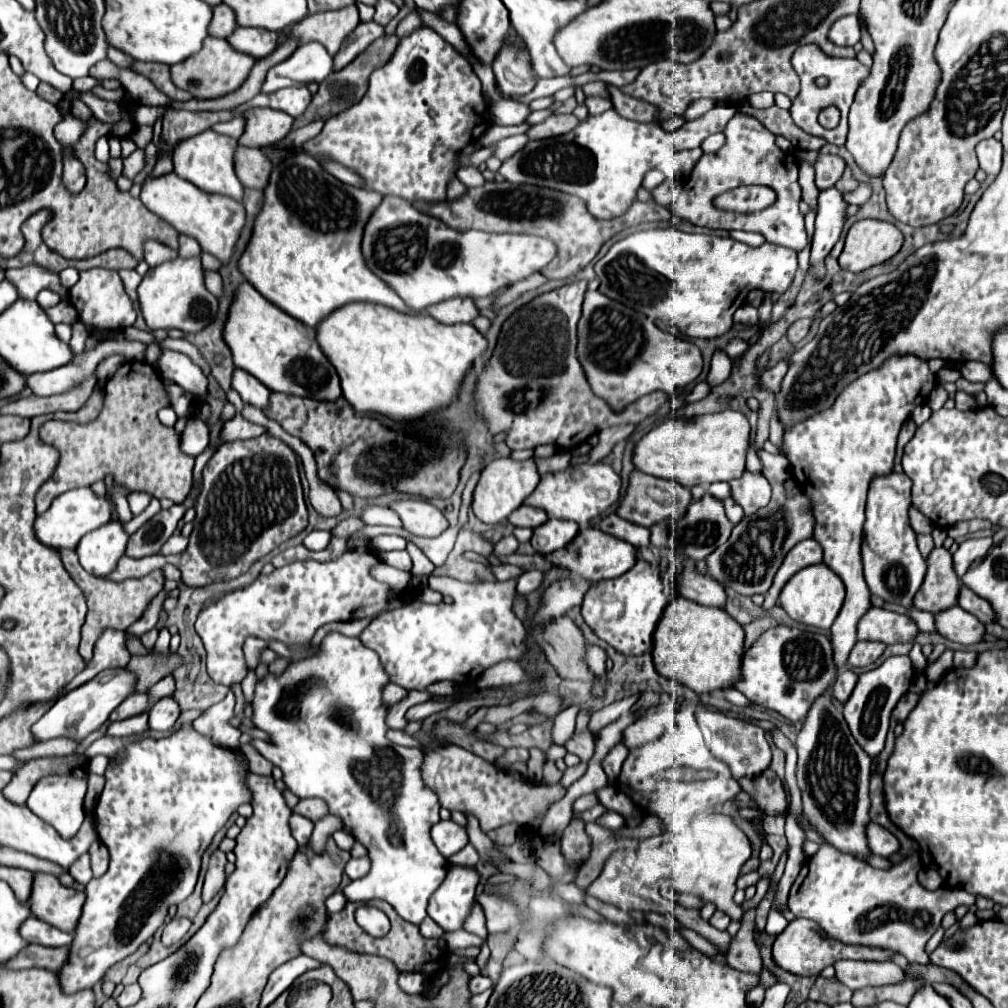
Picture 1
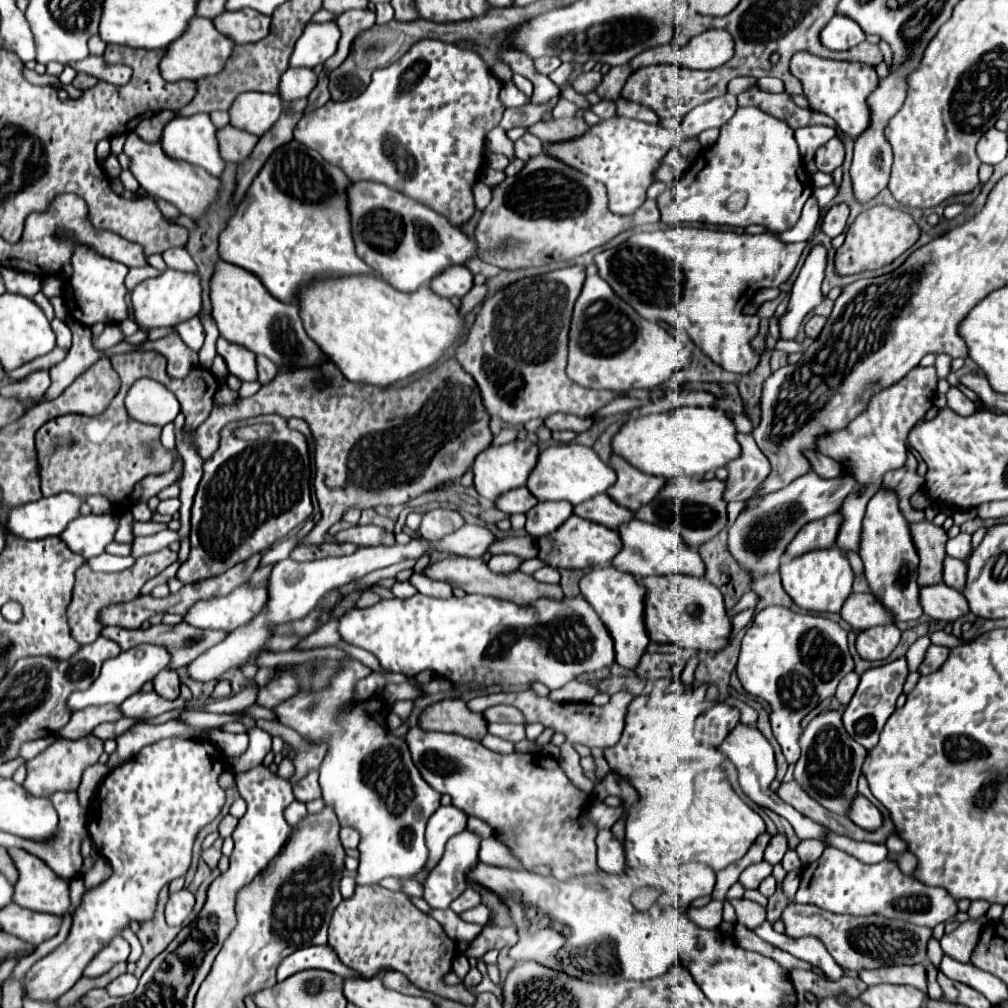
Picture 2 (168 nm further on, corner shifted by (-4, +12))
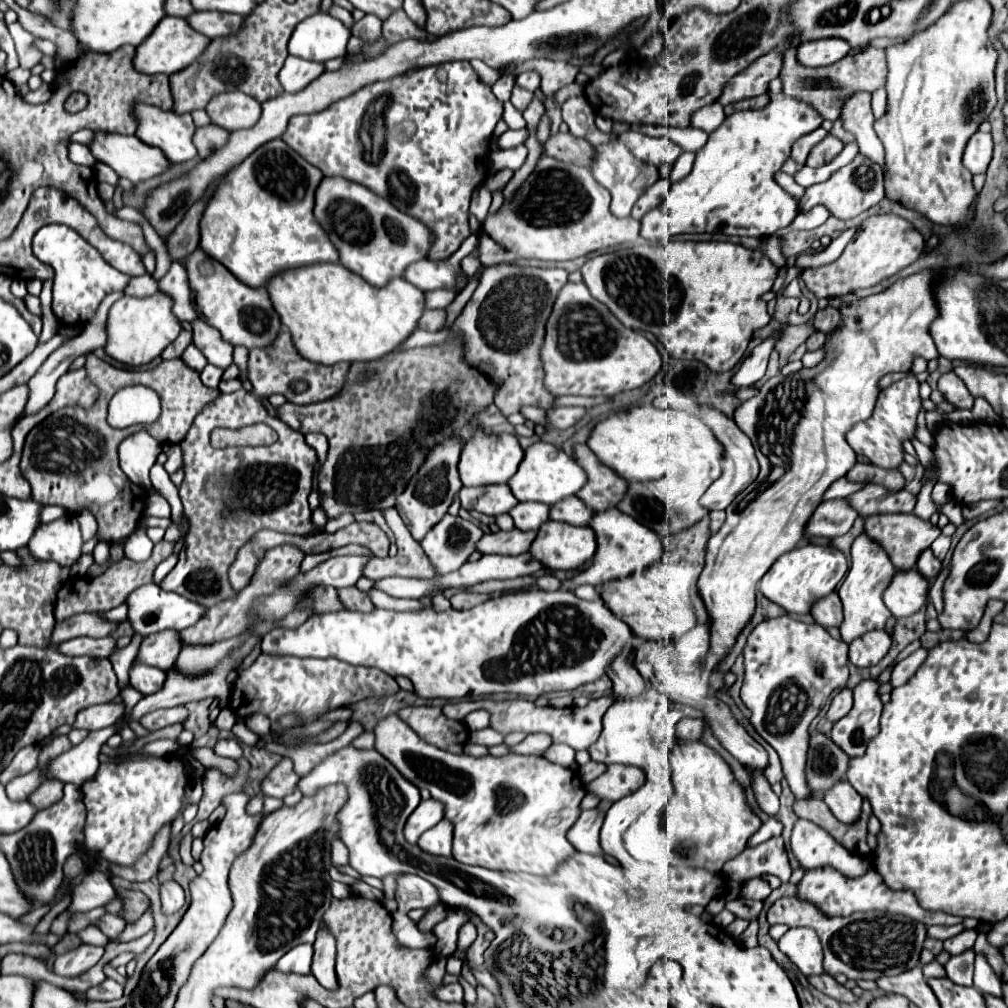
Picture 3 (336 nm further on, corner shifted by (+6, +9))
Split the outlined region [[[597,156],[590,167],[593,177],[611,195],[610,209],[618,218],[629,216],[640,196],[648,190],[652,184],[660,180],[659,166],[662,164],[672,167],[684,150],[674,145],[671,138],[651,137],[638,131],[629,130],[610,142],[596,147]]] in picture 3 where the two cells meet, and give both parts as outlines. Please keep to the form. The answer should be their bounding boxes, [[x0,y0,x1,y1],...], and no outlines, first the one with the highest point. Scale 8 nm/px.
[[618,130,684,167],[590,138,660,218]]

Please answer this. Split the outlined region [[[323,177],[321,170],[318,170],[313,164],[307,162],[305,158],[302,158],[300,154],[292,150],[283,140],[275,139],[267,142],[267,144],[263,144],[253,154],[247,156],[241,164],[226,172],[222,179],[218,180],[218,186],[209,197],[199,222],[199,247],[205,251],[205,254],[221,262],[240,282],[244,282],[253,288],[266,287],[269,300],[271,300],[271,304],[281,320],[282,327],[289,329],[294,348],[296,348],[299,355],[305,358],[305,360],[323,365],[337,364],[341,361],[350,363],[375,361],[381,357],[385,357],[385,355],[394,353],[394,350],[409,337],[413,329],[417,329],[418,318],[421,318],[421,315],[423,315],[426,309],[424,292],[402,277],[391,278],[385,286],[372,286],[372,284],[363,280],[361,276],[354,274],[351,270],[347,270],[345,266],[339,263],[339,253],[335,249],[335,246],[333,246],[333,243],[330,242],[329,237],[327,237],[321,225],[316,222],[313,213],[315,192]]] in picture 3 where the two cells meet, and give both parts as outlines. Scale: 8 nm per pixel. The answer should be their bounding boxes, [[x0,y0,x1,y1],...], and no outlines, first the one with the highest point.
[[199,139,339,288],[266,262,426,365]]

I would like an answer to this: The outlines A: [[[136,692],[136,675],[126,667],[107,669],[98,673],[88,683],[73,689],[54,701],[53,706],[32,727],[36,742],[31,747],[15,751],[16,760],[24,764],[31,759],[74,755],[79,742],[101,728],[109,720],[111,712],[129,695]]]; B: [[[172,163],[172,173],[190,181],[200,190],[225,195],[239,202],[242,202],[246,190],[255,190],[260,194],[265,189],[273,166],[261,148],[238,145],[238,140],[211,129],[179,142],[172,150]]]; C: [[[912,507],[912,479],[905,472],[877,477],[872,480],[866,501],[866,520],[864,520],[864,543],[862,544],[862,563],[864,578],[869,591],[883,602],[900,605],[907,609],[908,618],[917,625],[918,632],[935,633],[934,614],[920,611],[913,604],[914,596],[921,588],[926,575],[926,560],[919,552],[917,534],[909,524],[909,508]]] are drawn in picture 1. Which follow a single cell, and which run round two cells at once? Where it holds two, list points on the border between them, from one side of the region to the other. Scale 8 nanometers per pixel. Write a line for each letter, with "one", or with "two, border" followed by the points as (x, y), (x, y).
A: two, border (36, 742), (45, 741), (53, 737), (69, 737), (74, 738), (78, 742)
B: two, border (238, 145), (233, 151), (233, 168), (238, 180), (246, 189)
C: one

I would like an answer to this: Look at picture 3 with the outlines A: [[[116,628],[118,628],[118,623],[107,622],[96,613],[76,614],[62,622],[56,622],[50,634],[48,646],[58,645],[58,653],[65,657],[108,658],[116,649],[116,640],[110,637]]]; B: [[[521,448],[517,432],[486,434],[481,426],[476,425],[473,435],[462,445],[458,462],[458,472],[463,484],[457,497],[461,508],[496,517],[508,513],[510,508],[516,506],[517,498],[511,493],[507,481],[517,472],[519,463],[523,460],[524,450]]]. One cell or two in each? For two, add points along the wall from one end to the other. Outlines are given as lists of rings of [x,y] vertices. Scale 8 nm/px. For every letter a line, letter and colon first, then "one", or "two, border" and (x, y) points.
A: two, border (109, 636), (72, 637), (58, 645)
B: two, border (506, 483), (484, 485), (463, 487)

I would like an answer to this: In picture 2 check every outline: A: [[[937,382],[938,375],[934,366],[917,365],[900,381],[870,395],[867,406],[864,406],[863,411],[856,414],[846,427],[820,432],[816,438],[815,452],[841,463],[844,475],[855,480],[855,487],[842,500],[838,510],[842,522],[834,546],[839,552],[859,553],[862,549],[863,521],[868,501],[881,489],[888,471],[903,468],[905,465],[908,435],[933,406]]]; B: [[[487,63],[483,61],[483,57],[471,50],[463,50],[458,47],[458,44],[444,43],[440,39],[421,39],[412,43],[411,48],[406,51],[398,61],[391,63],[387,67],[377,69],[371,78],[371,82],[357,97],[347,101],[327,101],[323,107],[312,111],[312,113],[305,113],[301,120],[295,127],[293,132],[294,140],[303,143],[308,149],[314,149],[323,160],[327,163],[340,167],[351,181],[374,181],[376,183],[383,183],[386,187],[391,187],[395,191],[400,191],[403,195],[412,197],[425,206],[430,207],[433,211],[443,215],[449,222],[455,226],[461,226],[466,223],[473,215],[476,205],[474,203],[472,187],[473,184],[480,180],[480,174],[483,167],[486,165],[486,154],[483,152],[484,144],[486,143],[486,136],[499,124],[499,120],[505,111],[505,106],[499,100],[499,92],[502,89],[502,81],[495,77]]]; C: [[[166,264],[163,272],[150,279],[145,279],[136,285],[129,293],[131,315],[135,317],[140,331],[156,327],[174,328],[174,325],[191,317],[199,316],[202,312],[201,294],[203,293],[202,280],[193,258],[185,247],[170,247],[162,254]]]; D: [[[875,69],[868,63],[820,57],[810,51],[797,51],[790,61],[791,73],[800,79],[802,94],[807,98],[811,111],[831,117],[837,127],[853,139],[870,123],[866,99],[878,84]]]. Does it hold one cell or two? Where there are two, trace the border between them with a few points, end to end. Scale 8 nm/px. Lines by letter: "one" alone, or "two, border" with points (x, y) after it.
A: one
B: one
C: two, border (166, 268), (174, 267), (185, 271), (196, 270)
D: one

